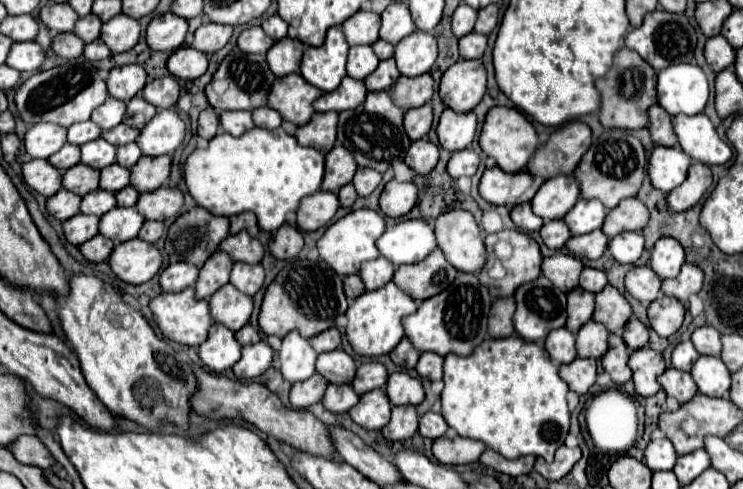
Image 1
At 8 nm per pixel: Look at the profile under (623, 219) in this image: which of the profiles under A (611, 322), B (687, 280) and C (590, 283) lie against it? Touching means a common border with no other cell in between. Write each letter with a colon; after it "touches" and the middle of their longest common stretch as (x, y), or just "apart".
A: apart
B: apart
C: apart

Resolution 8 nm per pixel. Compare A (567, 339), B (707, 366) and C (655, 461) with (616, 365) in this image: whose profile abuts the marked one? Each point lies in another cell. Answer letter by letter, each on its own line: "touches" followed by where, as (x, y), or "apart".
A: apart
B: apart
C: apart

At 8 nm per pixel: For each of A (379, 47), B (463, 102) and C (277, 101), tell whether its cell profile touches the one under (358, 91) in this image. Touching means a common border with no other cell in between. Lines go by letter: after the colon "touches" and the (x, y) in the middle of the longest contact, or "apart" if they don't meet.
A: apart
B: apart
C: touches (314, 101)

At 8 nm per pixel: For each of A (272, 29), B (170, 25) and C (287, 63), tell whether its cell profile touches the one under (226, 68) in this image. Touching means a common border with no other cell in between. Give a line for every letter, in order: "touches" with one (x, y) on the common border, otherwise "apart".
A: apart
B: apart
C: touches (268, 66)

